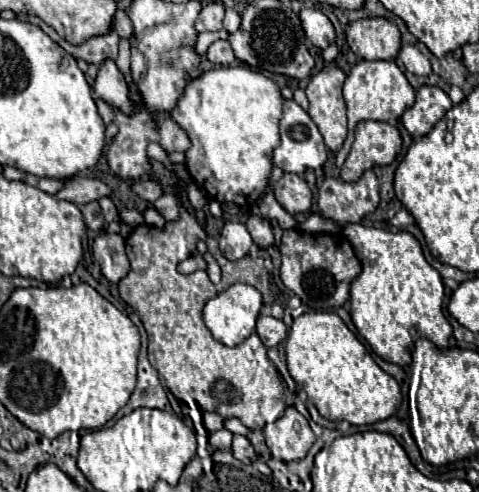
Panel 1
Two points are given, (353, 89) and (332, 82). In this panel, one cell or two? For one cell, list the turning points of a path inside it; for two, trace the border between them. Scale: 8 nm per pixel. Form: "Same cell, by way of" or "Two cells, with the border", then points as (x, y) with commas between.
Two cells, with the border (335, 153), (341, 150), (348, 134), (347, 108), (343, 97), (343, 85), (345, 79), (347, 78), (347, 73)

